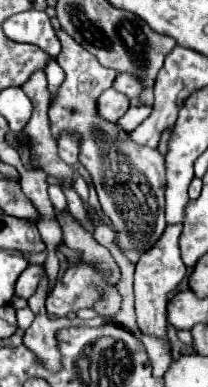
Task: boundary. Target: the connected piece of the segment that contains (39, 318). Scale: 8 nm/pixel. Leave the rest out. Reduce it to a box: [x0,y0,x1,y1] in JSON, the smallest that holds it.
[24,278,66,370]

